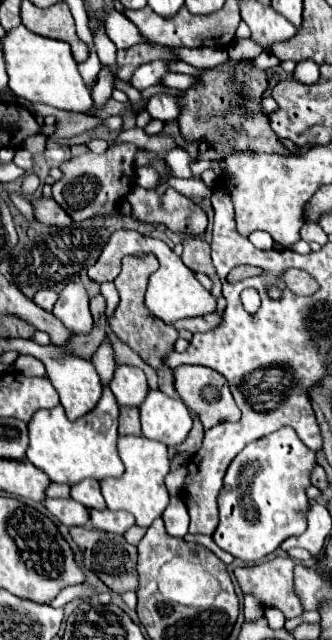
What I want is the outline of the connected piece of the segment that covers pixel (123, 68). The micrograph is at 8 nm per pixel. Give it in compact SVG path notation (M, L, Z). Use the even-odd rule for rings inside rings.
M137 43L129 49L117 51L117 77L121 81L129 81L134 71L142 64L155 59L175 59L177 55L165 51L163 47L155 47L149 43Z

